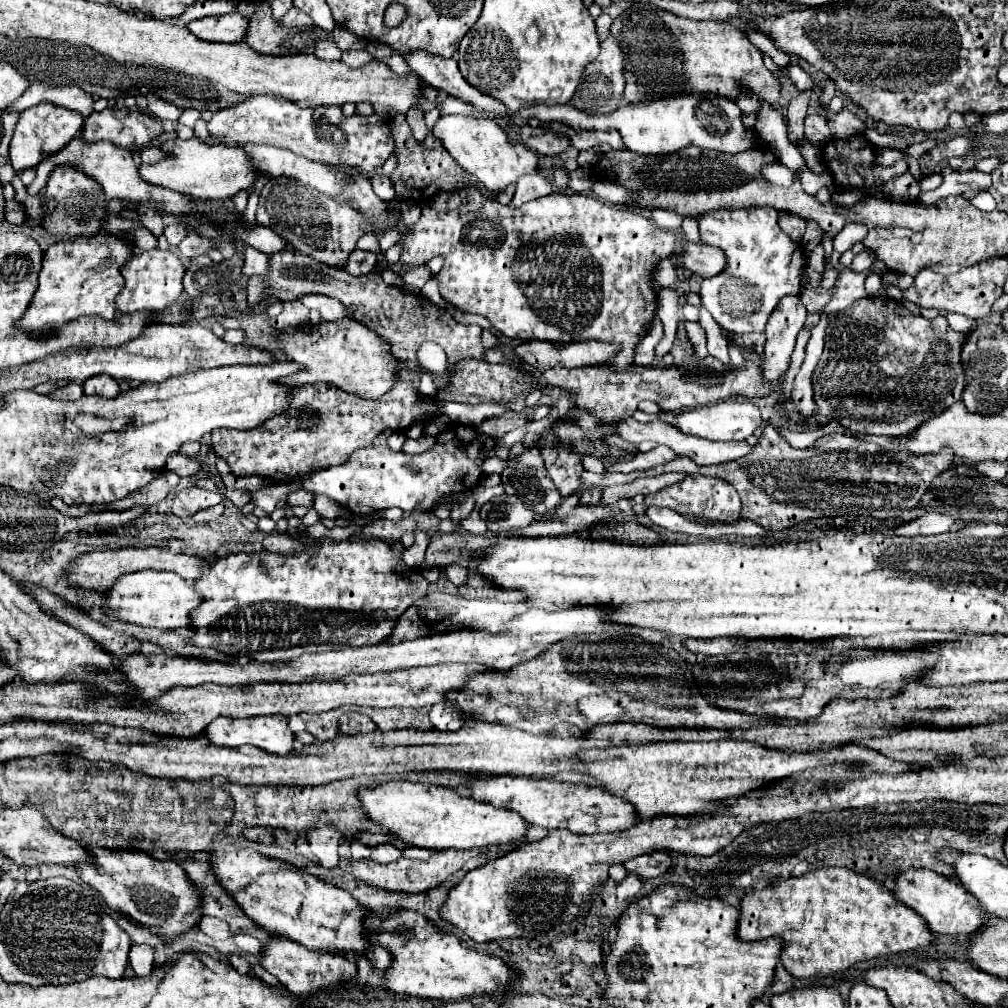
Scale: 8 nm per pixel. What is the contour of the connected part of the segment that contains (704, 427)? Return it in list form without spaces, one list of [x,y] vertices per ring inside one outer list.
[[[725,401],[725,403],[715,403],[715,405],[705,405],[705,407],[683,411],[677,415],[675,425],[685,435],[697,435],[697,437],[711,439],[711,441],[741,441],[741,439],[745,441],[751,435],[755,435],[755,427],[760,418],[760,410],[749,401]]]

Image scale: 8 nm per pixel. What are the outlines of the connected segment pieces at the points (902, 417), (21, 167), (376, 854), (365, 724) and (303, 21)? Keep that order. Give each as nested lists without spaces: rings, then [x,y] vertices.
[[[863,297],[863,299],[855,301],[845,311],[833,315],[831,321],[829,321],[829,331],[825,335],[825,351],[823,351],[819,363],[813,371],[813,381],[811,381],[813,383],[813,393],[815,393],[815,405],[817,405],[817,419],[821,423],[837,421],[841,427],[845,427],[849,431],[855,431],[855,433],[869,433],[869,435],[907,435],[907,433],[911,433],[913,429],[927,423],[931,417],[937,417],[943,409],[951,407],[953,403],[957,403],[961,399],[963,389],[967,385],[963,365],[961,365],[963,341],[965,341],[965,335],[953,331],[943,315],[935,317],[933,321],[923,319],[919,315],[913,315],[907,307],[903,307],[901,303],[897,303],[891,297]]]
[[[41,103],[35,107],[29,107],[21,113],[21,119],[15,127],[15,133],[11,137],[9,145],[9,163],[15,169],[15,173],[23,173],[25,169],[37,167],[45,157],[51,157],[59,153],[65,145],[69,145],[71,139],[75,139],[83,129],[83,117],[79,113],[71,113],[69,109]]]
[[[393,845],[373,847],[373,859],[375,859],[375,861],[389,863],[389,861],[395,861],[397,857],[399,857],[399,853],[397,853],[397,847],[393,847]]]
[[[347,713],[339,719],[339,729],[343,733],[365,733],[365,731],[375,731],[375,723],[361,713]]]
[[[291,7],[291,9],[283,15],[281,23],[283,23],[285,27],[311,27],[311,25],[313,25],[313,21],[307,17],[307,13],[303,13],[303,11],[295,9],[295,7]]]

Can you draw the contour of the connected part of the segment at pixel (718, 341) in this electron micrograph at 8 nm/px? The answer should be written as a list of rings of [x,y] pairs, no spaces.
[[[689,293],[687,301],[701,309],[699,325],[701,325],[701,327],[705,329],[705,333],[707,333],[707,349],[709,349],[709,355],[713,355],[715,359],[719,359],[725,371],[733,373],[733,371],[735,371],[735,367],[733,367],[733,363],[731,363],[731,359],[729,359],[727,341],[721,337],[721,327],[715,323],[715,319],[711,317],[711,313],[699,305],[699,295],[697,295],[697,293]]]

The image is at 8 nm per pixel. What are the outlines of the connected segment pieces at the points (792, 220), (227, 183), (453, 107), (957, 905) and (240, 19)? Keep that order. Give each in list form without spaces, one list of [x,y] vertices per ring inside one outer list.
[[[779,211],[779,226],[787,235],[791,235],[793,241],[800,243],[806,230],[806,221],[801,217]]]
[[[175,138],[163,145],[163,153],[169,157],[163,159],[161,163],[141,165],[139,173],[141,173],[143,181],[191,195],[197,201],[223,203],[223,201],[235,197],[239,191],[255,189],[259,179],[263,177],[263,171],[255,169],[249,153],[241,145],[229,147],[229,145],[201,143],[197,139],[183,141],[183,139]]]
[[[443,97],[439,103],[437,103],[437,111],[441,115],[453,115],[453,113],[465,113],[465,115],[475,115],[475,117],[483,117],[481,111],[475,111],[473,105],[467,105],[465,101],[461,99],[455,99],[455,97]]]
[[[909,869],[905,873],[899,873],[899,877],[893,877],[893,891],[899,901],[915,909],[937,935],[975,935],[979,927],[987,923],[987,911],[963,889],[961,883],[947,879],[931,869]]]
[[[241,13],[205,17],[189,23],[189,31],[195,37],[203,41],[217,41],[217,43],[239,43],[245,39],[247,29],[249,29],[249,19],[243,17]]]

